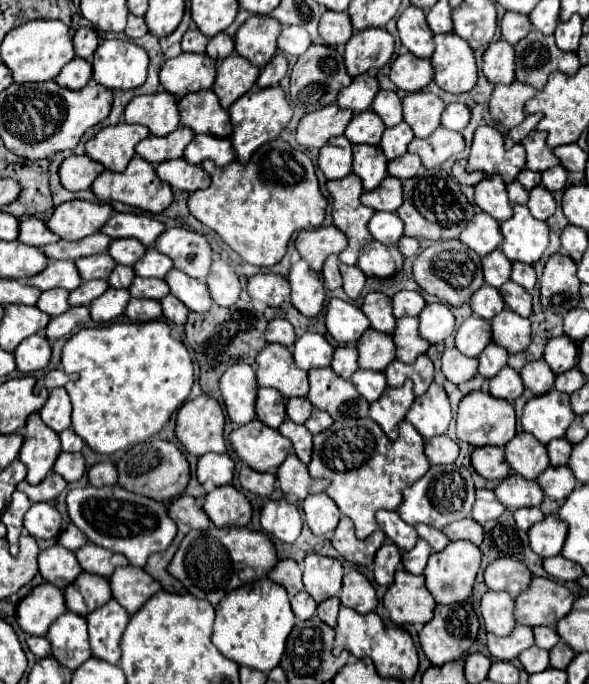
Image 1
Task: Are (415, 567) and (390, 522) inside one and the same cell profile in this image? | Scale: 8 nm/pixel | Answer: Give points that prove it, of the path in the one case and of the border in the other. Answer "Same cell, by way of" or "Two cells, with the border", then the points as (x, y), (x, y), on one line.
Two cells, with the border (402, 552), (410, 551), (412, 549), (412, 546), (415, 546), (417, 544), (418, 538)

